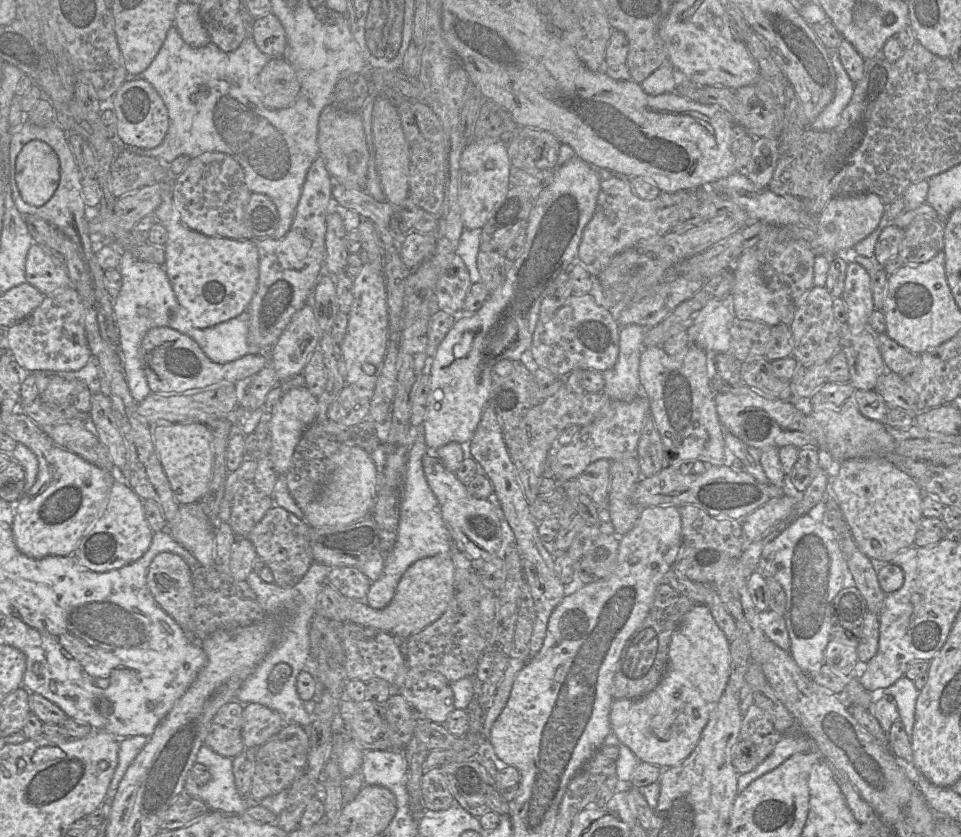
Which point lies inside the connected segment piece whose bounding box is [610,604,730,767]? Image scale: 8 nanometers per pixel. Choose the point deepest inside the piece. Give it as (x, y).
(663, 727)

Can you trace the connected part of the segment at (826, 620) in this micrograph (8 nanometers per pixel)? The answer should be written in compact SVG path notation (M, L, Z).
M808 514L801 515L764 546L756 571L765 577L775 578L783 587L786 593L784 619L791 643L790 655L803 672L816 674L825 663L825 650L832 639L831 602L849 581L853 581L836 534L827 522L817 522Z

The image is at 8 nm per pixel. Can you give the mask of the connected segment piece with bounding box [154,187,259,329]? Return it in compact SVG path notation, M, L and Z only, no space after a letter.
M172 187L163 193L163 200L154 212L158 222L167 231L164 245L164 268L179 304L187 310L192 324L200 329L214 326L247 311L256 291L259 278L259 252L255 239L210 237L187 227L181 220L172 198Z

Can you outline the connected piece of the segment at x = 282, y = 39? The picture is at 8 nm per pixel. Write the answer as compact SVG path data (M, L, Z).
M272 12L253 20L252 36L262 53L270 58L284 58L287 47L286 32Z

